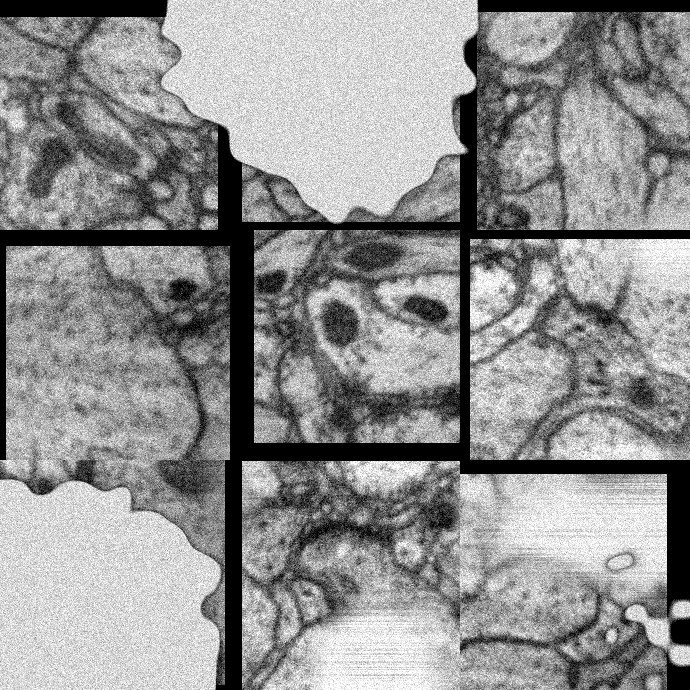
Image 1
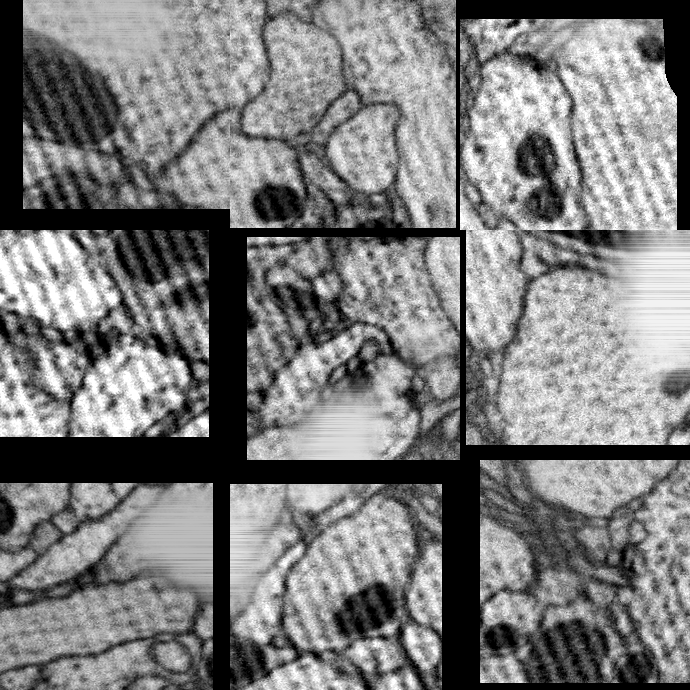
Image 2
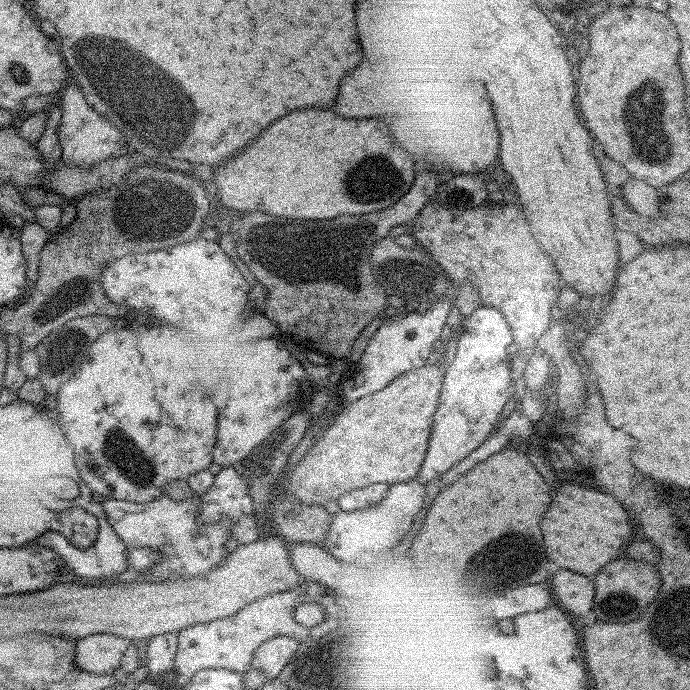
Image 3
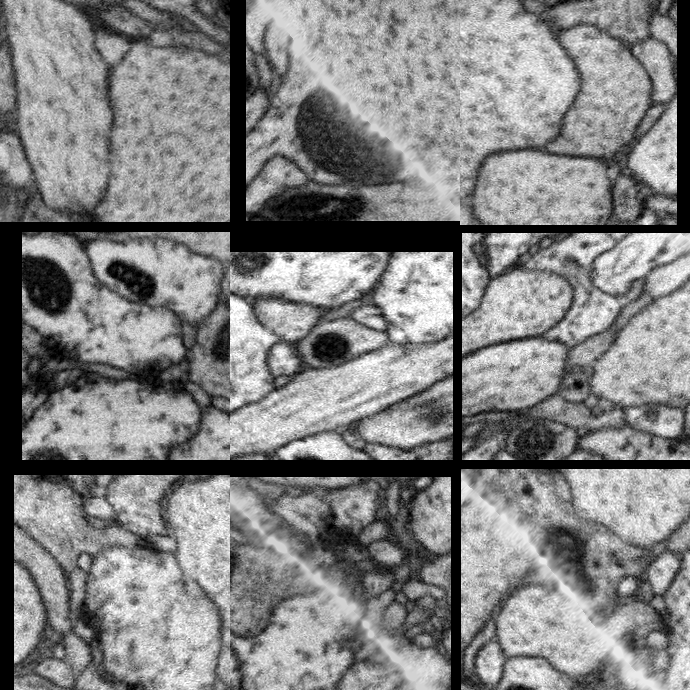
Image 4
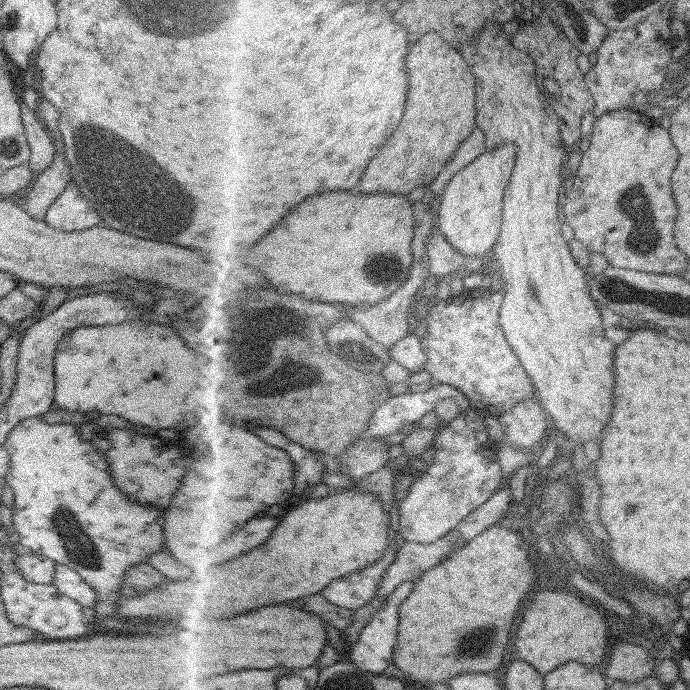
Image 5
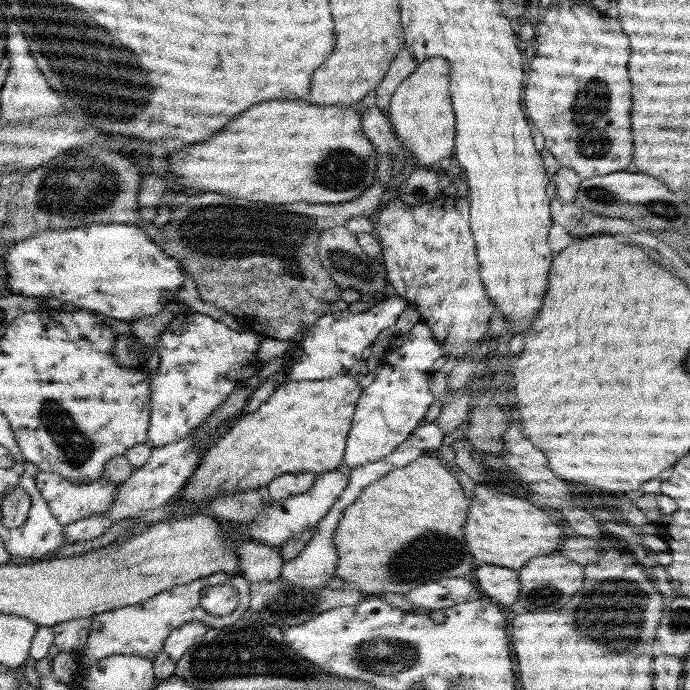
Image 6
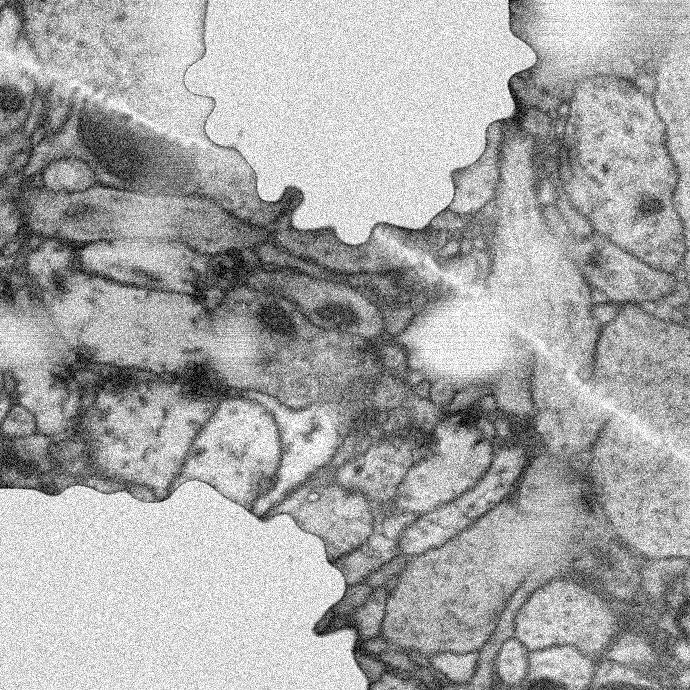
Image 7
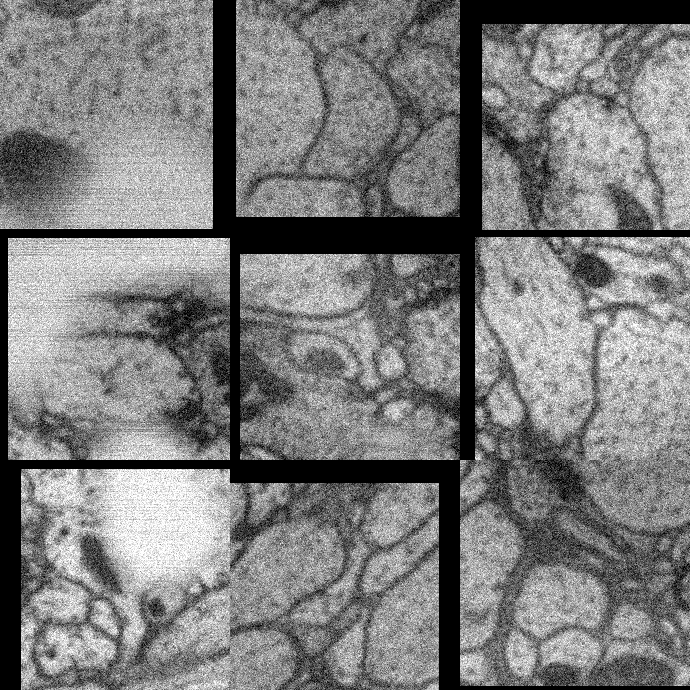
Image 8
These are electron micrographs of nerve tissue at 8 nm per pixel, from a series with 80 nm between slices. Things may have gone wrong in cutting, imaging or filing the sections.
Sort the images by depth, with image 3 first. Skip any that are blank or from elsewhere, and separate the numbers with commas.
3, 6, 2, 5, 8, 7, 1, 4

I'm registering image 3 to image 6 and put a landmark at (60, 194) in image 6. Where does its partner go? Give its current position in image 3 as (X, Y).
(140, 216)

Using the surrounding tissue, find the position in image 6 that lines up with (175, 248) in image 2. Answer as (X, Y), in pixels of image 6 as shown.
(252, 230)

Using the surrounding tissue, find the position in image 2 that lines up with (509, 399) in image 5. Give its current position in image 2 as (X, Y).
(430, 347)

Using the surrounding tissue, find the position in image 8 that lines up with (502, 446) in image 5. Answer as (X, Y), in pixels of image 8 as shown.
(483, 436)

